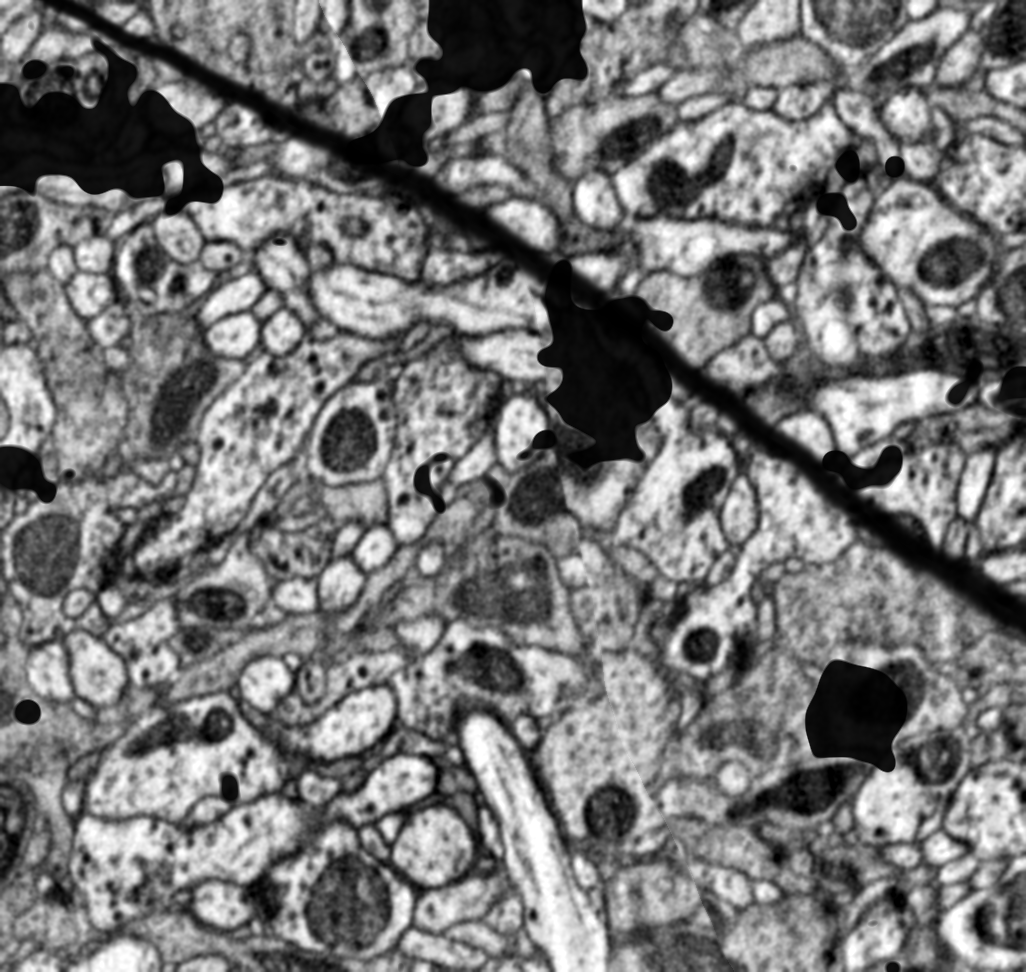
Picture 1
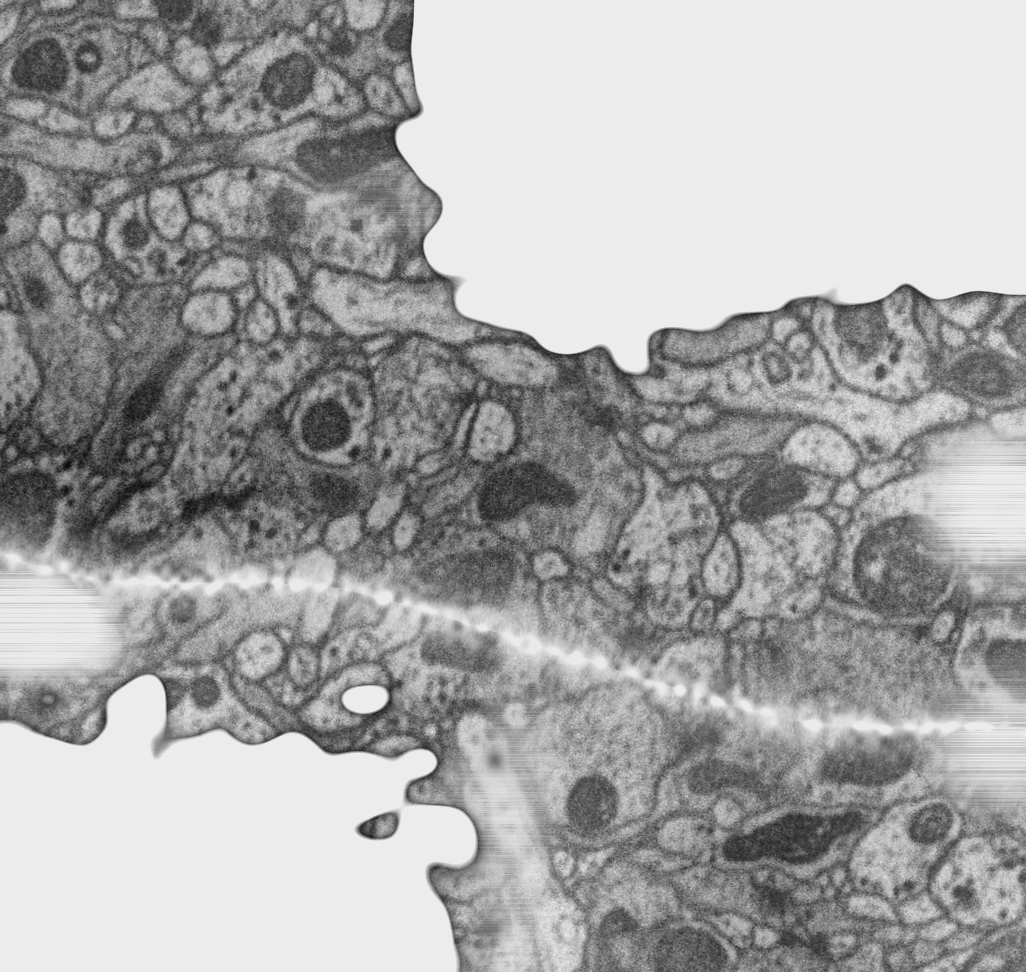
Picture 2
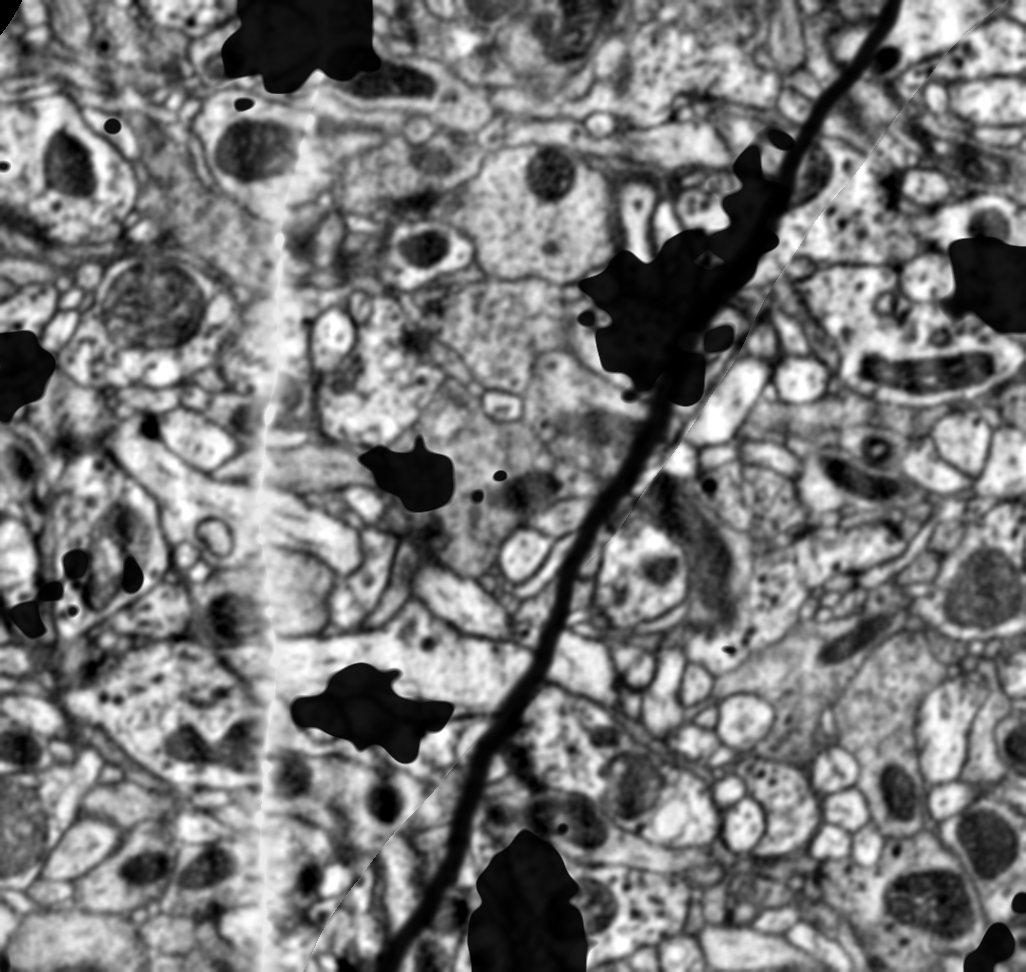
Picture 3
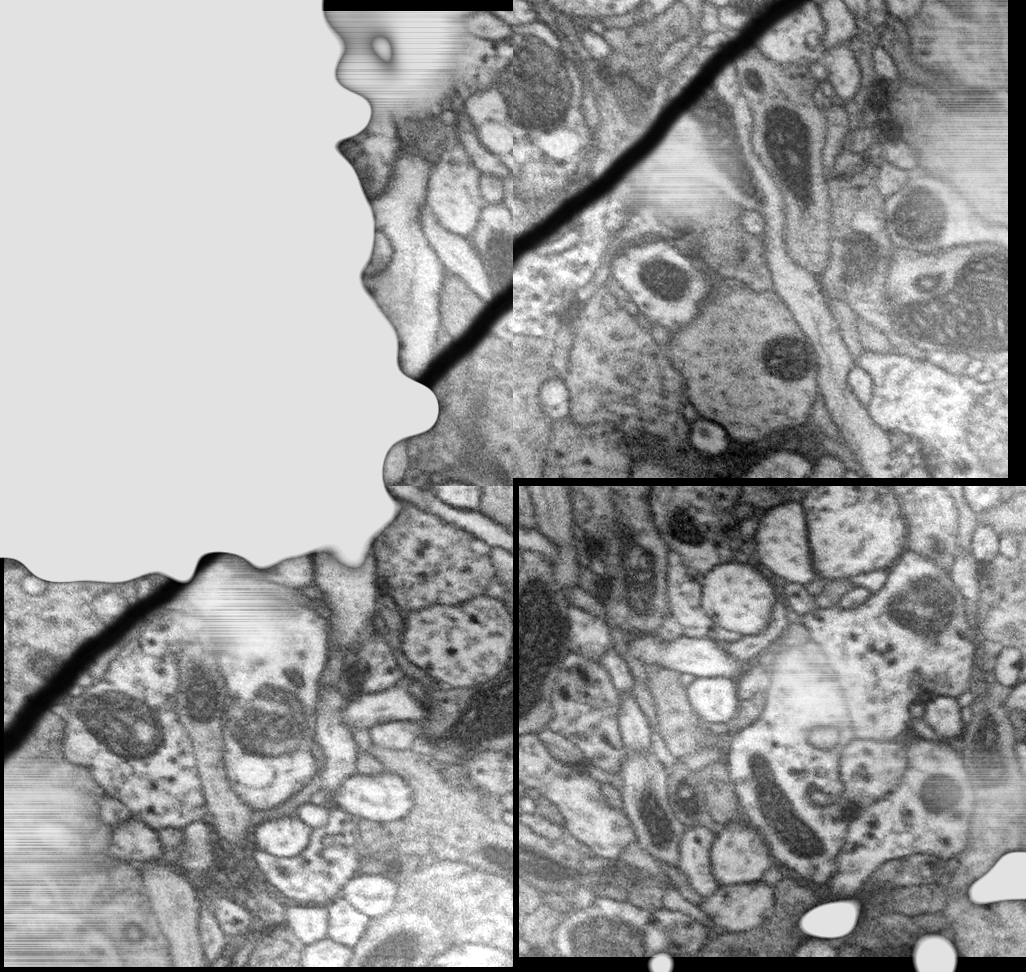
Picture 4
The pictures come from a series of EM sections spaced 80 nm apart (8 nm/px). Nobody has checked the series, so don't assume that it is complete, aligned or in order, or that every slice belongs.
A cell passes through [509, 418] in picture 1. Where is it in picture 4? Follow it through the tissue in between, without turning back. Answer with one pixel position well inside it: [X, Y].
[459, 488]

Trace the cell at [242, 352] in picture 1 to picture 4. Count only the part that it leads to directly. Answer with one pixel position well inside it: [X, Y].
[386, 798]

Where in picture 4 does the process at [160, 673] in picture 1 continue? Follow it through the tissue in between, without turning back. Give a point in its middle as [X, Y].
[695, 851]

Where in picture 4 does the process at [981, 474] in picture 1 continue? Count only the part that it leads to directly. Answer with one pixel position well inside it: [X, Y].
[485, 24]

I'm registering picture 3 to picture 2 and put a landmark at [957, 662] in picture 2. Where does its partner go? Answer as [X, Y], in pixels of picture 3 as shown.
[133, 198]

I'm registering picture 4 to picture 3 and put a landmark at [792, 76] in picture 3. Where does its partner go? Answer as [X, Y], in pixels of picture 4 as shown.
[1014, 518]

